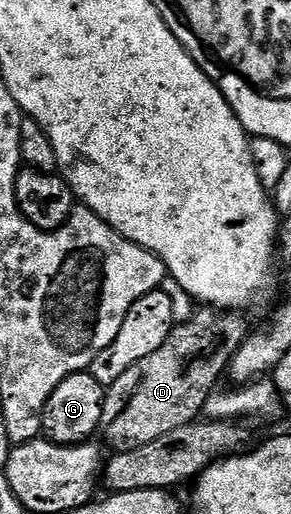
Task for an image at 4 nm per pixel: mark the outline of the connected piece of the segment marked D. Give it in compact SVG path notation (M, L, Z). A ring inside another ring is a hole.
M200 307L193 312L192 318L175 325L170 331L170 339L154 351L154 355L146 355L124 372L118 383L107 386L104 395L104 414L100 420L102 437L116 444L117 450L142 448L144 444L153 443L170 431L175 431L183 425L195 422L204 412L204 404L213 396L216 380L220 372L227 370L232 363L233 355L238 352L240 345L247 339L250 326L243 321L241 314L236 311L225 311L211 307Z

